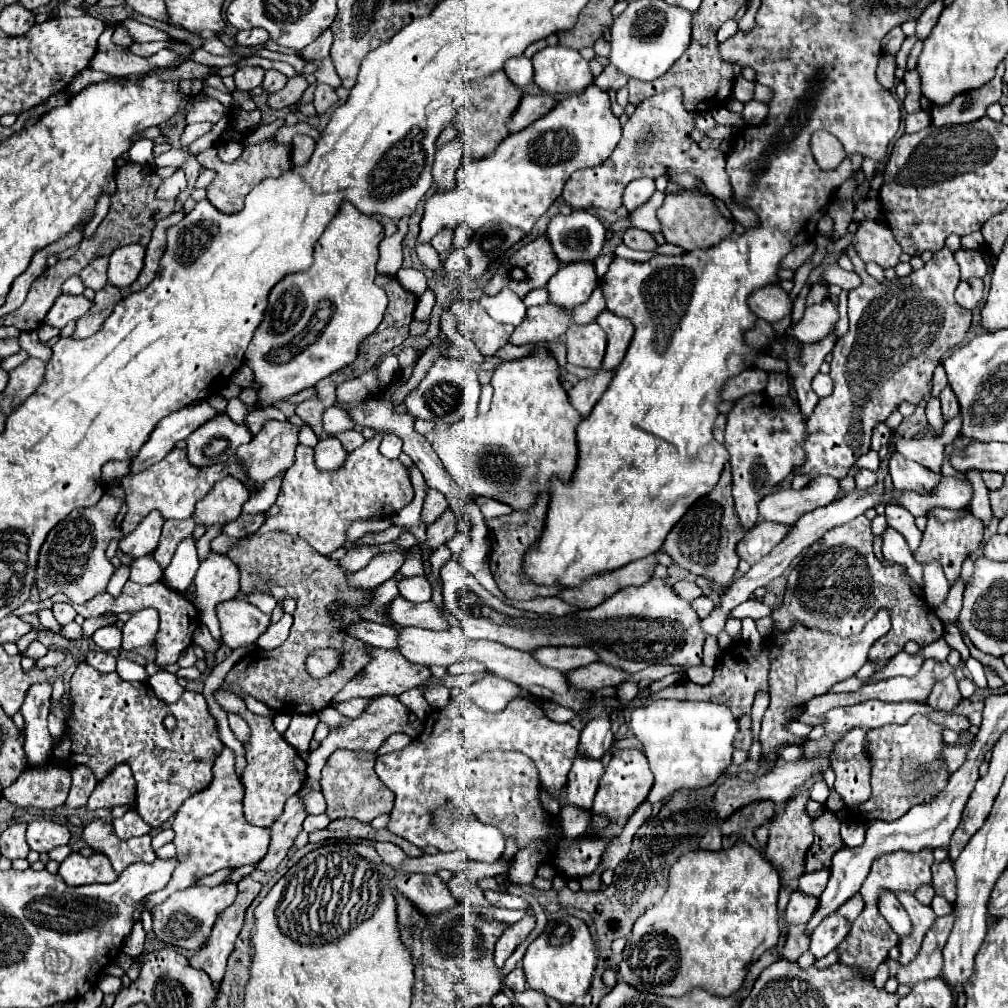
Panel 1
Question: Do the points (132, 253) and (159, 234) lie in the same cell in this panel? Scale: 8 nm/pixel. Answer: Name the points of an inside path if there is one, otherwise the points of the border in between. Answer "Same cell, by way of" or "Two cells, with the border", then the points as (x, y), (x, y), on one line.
Two cells, with the border (128, 293), (129, 286), (133, 284), (135, 280), (137, 280), (139, 274), (141, 274), (141, 272), (143, 271), (146, 247)

